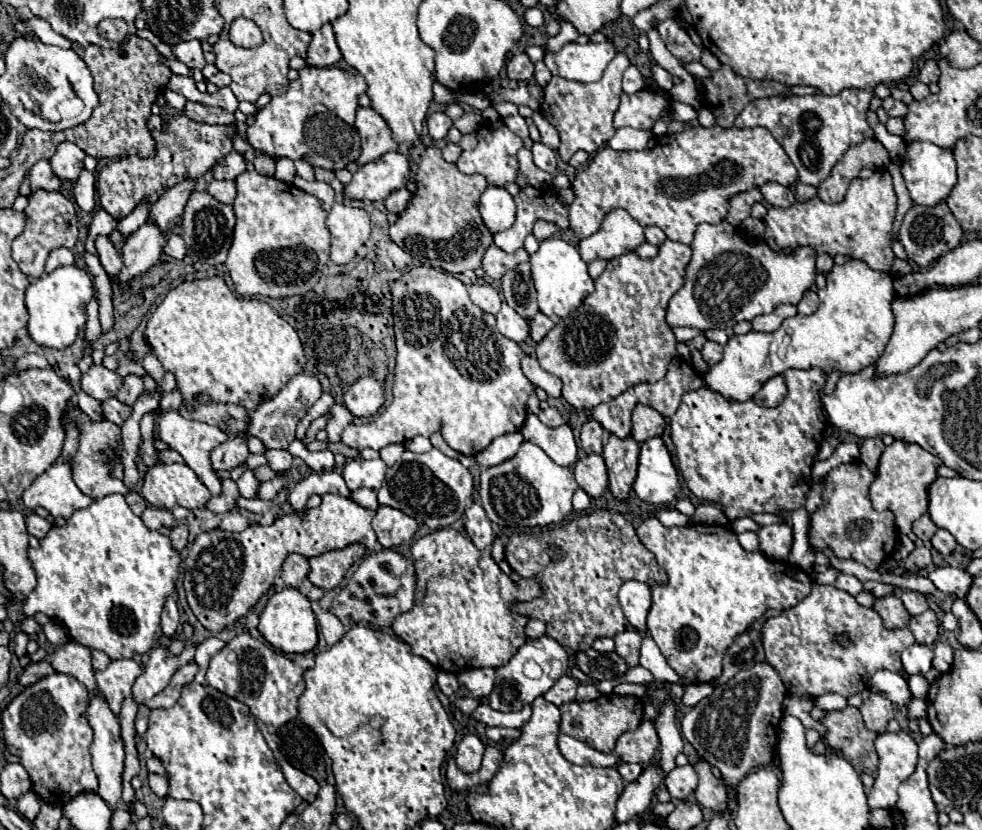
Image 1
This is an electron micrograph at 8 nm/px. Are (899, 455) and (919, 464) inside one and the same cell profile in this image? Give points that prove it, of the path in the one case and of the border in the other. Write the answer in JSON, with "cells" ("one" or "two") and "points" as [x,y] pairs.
{"cells":"one","points":[[909,457]]}

